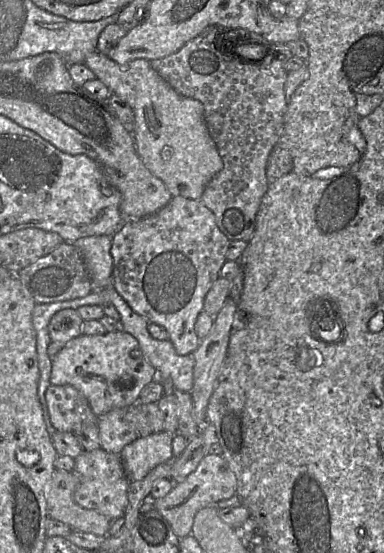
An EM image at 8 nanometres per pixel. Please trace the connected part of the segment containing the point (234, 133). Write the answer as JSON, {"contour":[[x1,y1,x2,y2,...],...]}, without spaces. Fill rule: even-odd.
{"contour":[[210,26,176,53,152,60,150,64,180,95,203,104,205,122,222,158,223,168,208,183,200,200,213,212,217,226,230,241,249,242,268,188,268,157,280,137,287,110,285,64,293,54,285,44,273,43,254,32,247,33,250,34,247,39,236,42,260,43,270,52,274,50,271,55,260,62,244,62,235,49,230,48,231,44,224,41,222,32,216,26]]}

